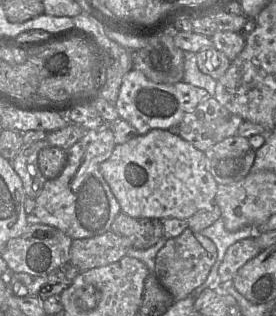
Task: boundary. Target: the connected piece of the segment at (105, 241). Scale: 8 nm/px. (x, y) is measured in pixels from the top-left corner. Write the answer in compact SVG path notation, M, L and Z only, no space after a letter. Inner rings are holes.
M111 230L94 237L73 239L69 263L80 272L106 266L127 255L131 242Z

